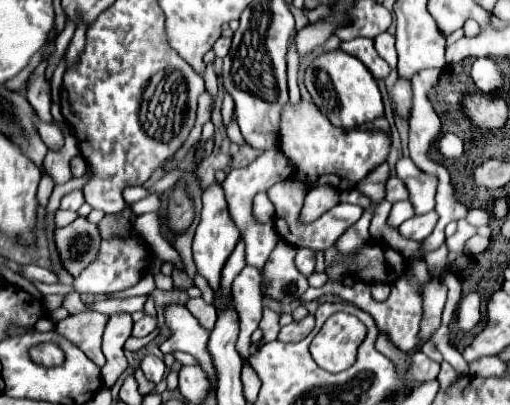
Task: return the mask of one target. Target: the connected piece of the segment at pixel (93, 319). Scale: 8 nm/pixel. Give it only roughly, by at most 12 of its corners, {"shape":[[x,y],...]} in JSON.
{"shape":[[103,313],[69,315],[53,331],[73,341],[99,367],[105,365]]}

